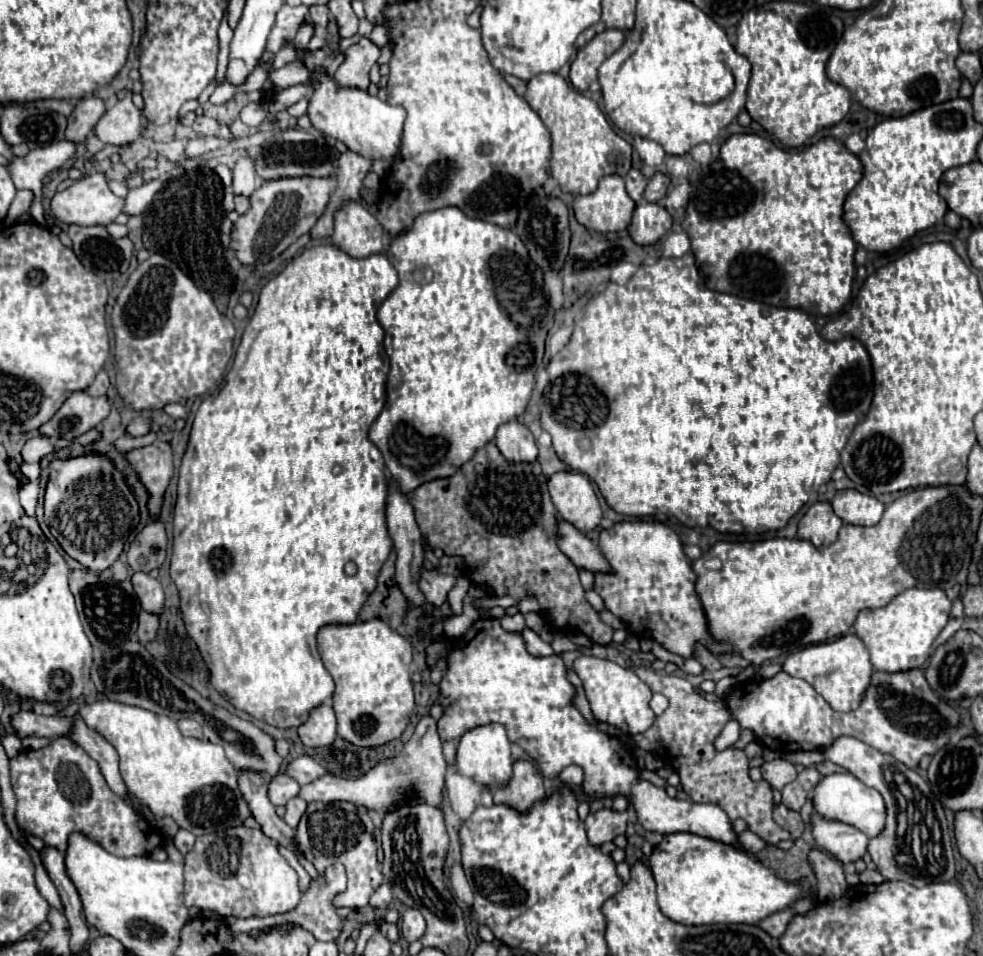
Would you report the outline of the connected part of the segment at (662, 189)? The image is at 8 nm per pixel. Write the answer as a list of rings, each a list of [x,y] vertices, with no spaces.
[[[656,173],[656,175],[648,181],[648,185],[646,185],[646,189],[644,189],[644,199],[650,201],[650,203],[662,201],[664,195],[666,195],[666,191],[668,191],[668,185],[670,185],[670,179],[668,179],[664,173]]]

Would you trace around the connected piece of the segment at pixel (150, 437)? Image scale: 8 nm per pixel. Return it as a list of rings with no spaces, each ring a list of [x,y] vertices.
[[[153,432],[148,433],[148,435],[145,435],[144,437],[132,437],[129,435],[125,435],[115,442],[115,446],[118,450],[126,452],[131,451],[132,449],[137,449],[140,447],[145,447],[146,445],[150,445],[156,440],[157,436]]]

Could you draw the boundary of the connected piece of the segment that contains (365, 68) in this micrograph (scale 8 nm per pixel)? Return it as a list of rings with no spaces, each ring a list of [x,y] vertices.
[[[366,37],[344,51],[344,61],[334,73],[334,81],[340,87],[356,87],[366,91],[370,85],[370,67],[378,61],[380,49]]]

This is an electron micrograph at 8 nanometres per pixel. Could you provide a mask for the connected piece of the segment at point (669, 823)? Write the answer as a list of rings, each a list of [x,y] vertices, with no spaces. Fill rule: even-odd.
[[[480,619],[460,639],[442,637],[426,647],[426,665],[430,669],[440,659],[448,663],[446,675],[438,683],[438,699],[444,707],[444,715],[438,719],[442,741],[460,739],[466,731],[480,725],[500,723],[506,727],[508,739],[520,745],[540,765],[546,779],[558,777],[570,763],[582,767],[582,791],[590,797],[626,797],[646,831],[660,835],[694,833],[736,845],[730,819],[718,805],[672,799],[666,789],[646,779],[642,781],[632,749],[626,749],[618,737],[600,733],[582,717],[572,705],[576,689],[566,679],[566,667],[560,655],[534,657],[526,651],[520,633],[504,631],[500,619]]]

